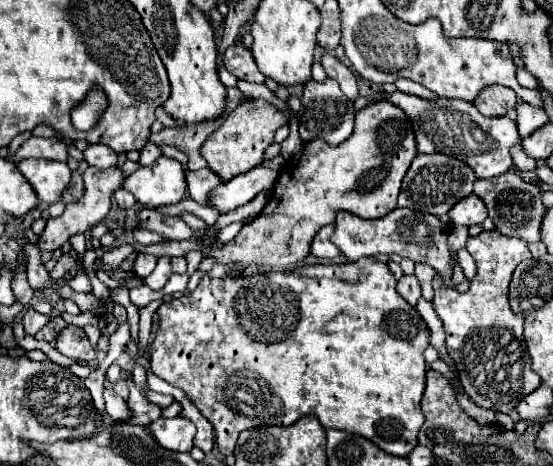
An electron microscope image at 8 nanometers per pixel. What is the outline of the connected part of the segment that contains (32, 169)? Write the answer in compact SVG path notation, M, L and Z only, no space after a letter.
M22 159L18 163L20 173L38 193L38 199L52 205L60 199L60 193L68 187L72 171L66 163L50 159Z

